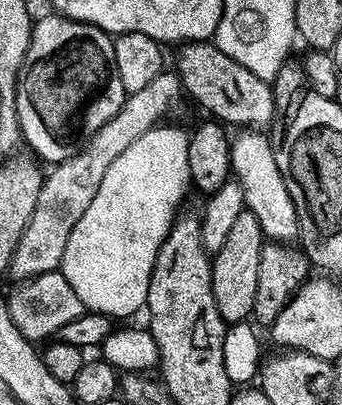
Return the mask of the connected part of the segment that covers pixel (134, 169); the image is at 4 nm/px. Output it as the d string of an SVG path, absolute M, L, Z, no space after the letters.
M172 135L156 136L134 139L123 155L114 159L112 168L106 171L102 179L102 187L98 187L98 195L94 195L90 207L86 207L86 215L74 223L70 243L66 243L59 267L80 300L98 307L99 312L113 319L128 317L147 306L150 275L156 256L178 216L178 210L172 205Z

